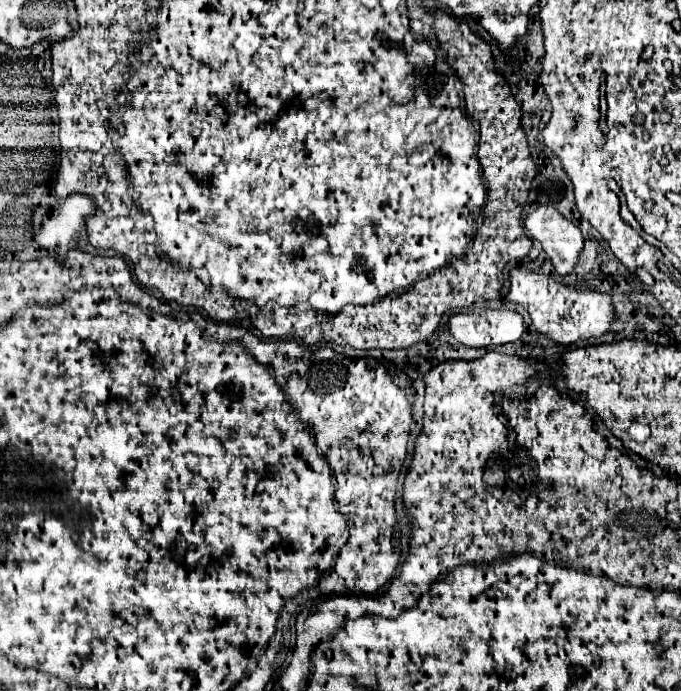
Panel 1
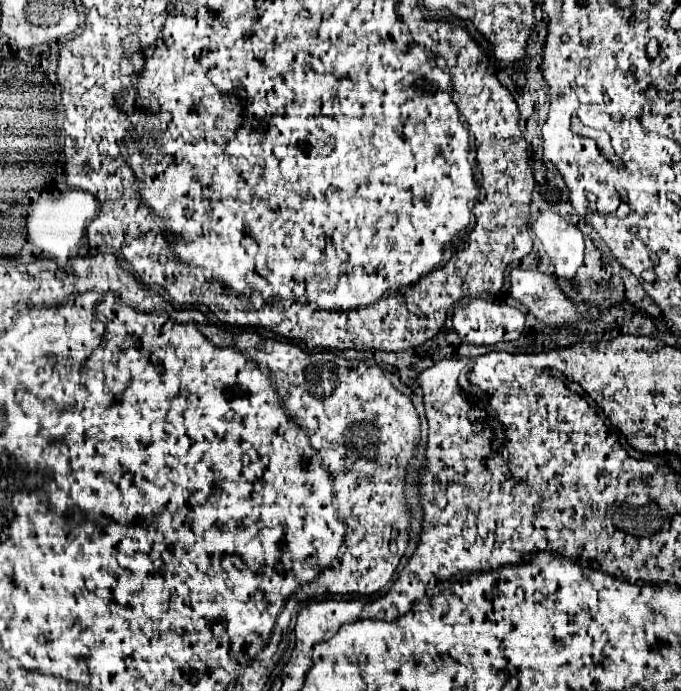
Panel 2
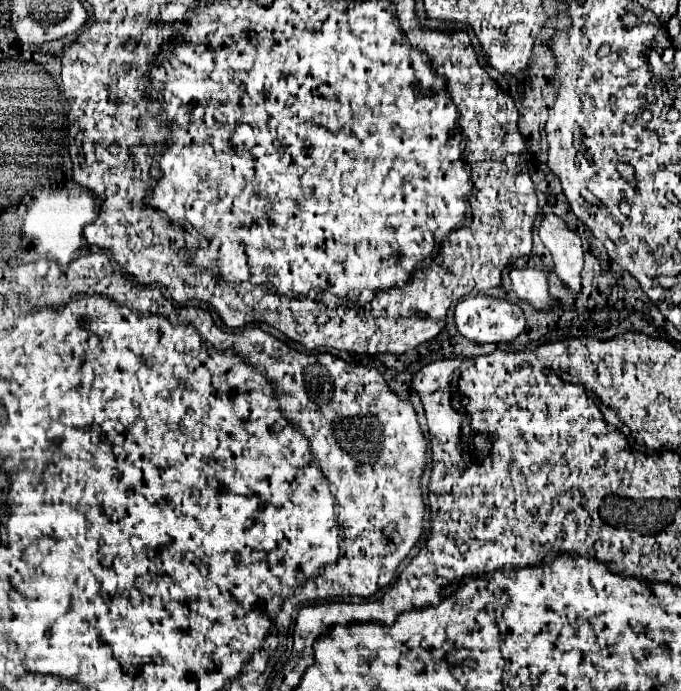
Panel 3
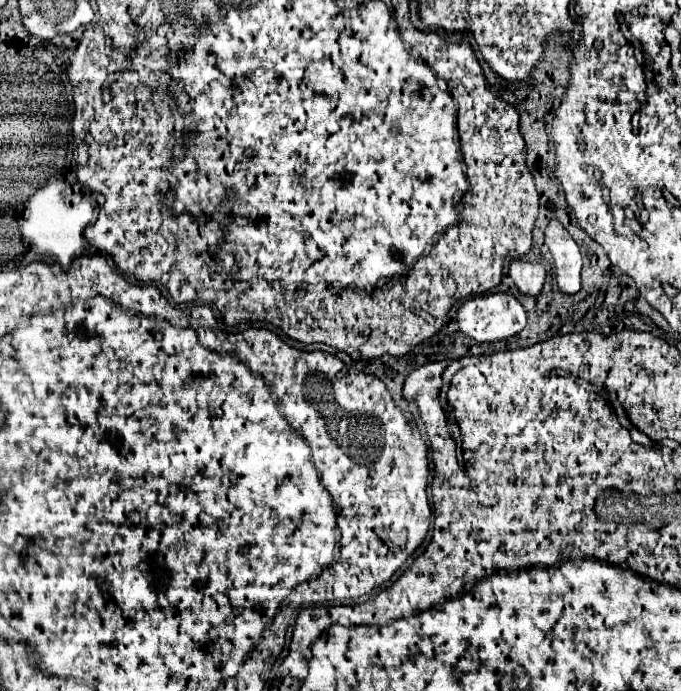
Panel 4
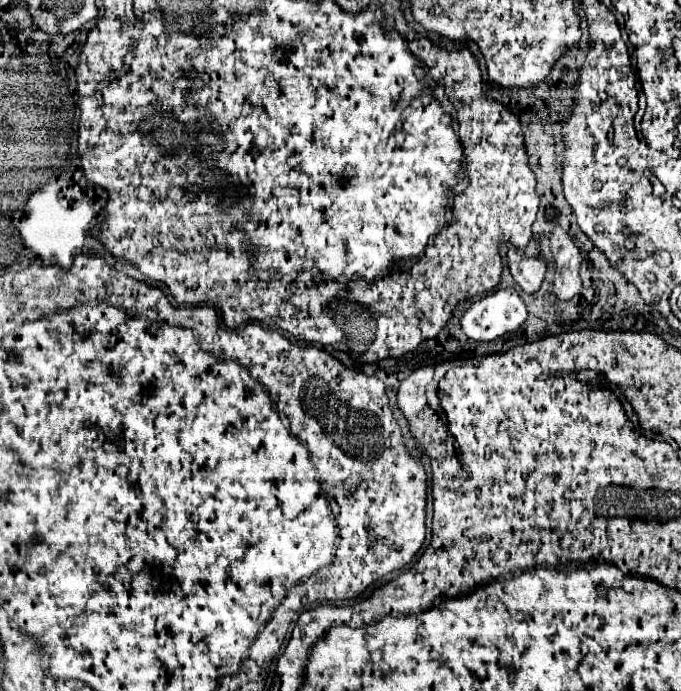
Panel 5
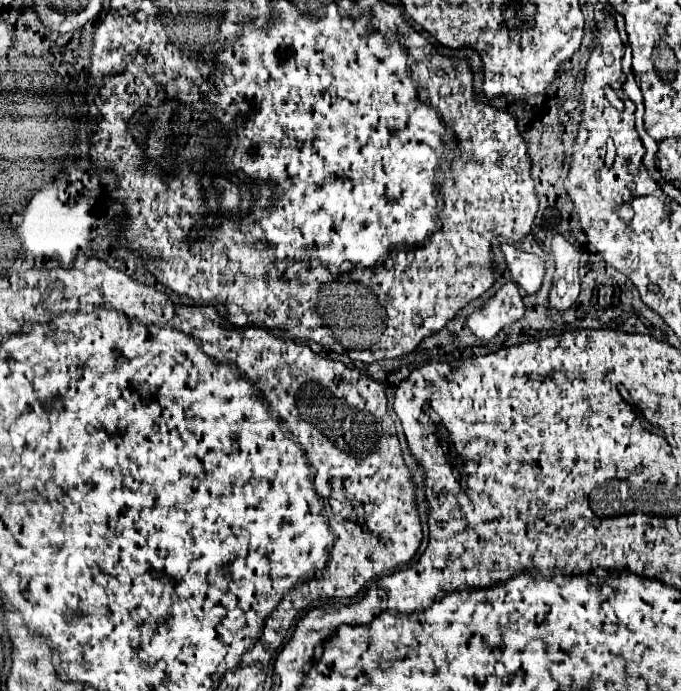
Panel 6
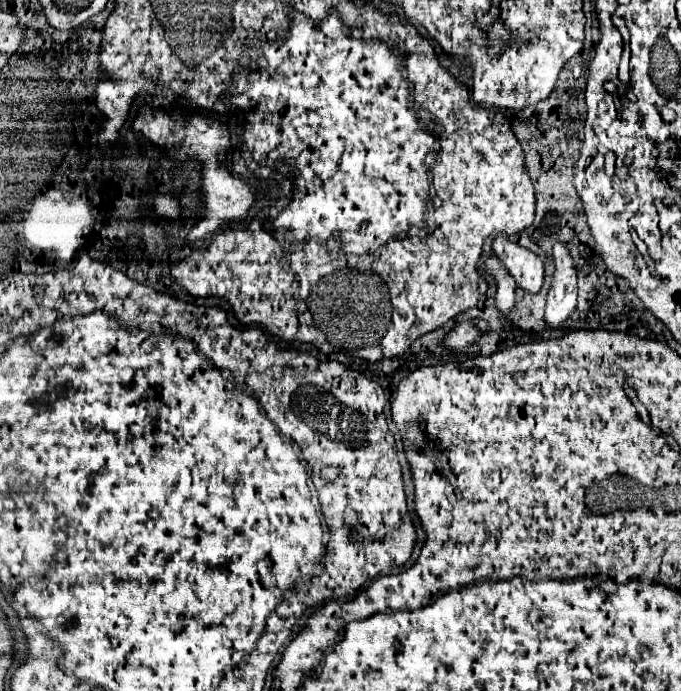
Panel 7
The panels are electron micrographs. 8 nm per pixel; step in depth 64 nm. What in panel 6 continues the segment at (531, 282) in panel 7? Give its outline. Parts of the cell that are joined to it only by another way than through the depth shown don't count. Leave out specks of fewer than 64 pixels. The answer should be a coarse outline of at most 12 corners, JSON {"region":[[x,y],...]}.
{"region":[[500,244],[514,282],[528,294],[542,286],[544,262]]}

